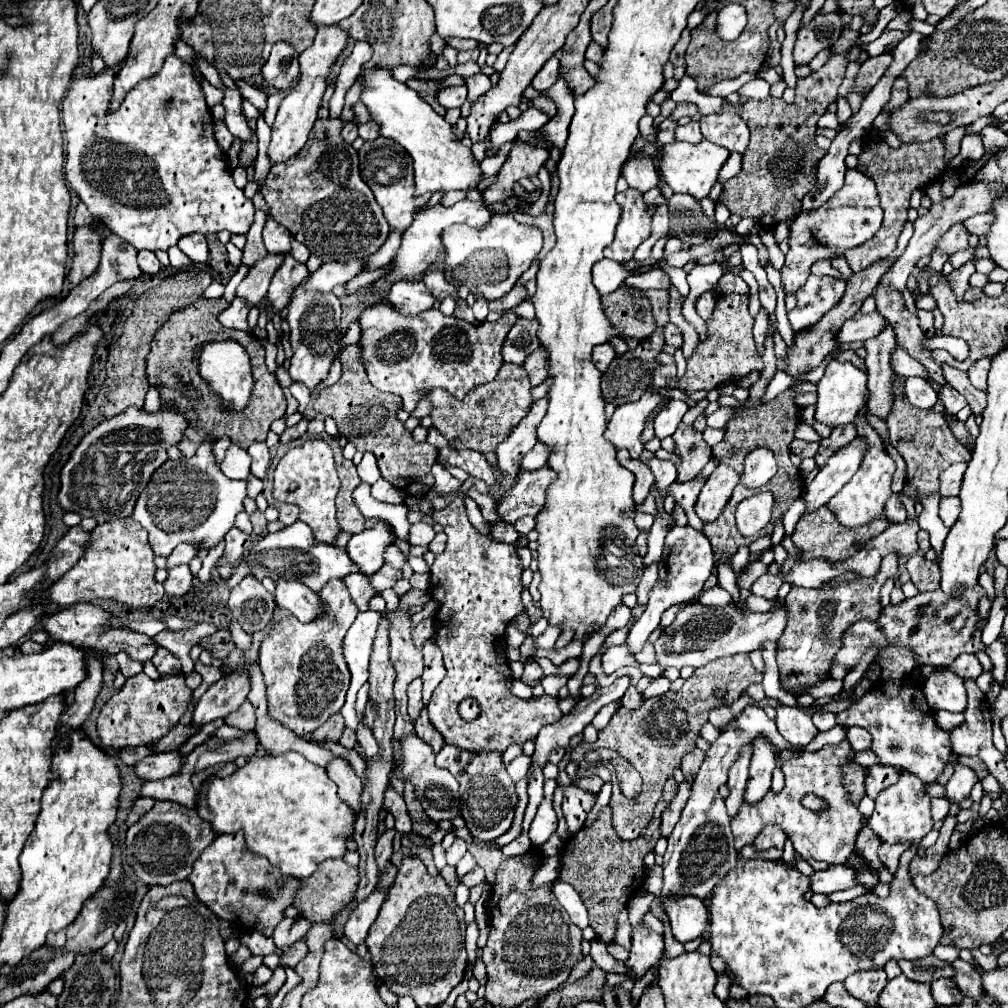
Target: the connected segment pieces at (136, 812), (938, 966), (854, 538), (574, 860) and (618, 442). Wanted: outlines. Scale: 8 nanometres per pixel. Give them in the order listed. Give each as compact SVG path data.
M138 798L138 800L134 802L134 808L132 808L130 814L128 814L126 826L132 826L136 820L140 820L140 816L144 816L144 812L150 812L154 802L156 802L156 800L152 800L152 798Z
M926 956L924 960L902 960L898 962L902 972L914 982L932 982L936 978L952 978L954 968L948 962L938 960L936 956Z
M822 506L818 508L814 514L808 514L800 520L800 524L796 524L796 530L792 534L794 544L800 548L800 558L802 560L810 560L810 558L818 558L818 556L826 556L832 562L836 560L844 560L850 558L852 554L856 554L868 540L872 540L874 536L882 534L892 522L884 516L880 516L880 520L872 520L872 524L864 524L860 528L844 528L844 524L840 524L832 512Z
M668 778L648 828L636 840L632 840L632 842L620 840L616 836L616 832L612 830L610 808L602 808L598 812L596 820L588 828L582 828L580 832L576 832L562 848L564 868L562 868L558 880L572 884L576 888L576 892L582 896L582 902L590 914L590 926L594 928L596 936L604 944L614 940L618 914L626 908L628 900L644 884L644 878L646 878L644 856L654 850L654 846L660 838L660 814L670 804L670 800L676 796L676 788L678 788L678 784L674 782L674 778Z
M644 392L640 400L618 406L604 432L606 440L610 440L618 450L624 448L632 458L640 460L640 452L645 449L642 444L642 430L648 414L658 406L660 400L660 394Z

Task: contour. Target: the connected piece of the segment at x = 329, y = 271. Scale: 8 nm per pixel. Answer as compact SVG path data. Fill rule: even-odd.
M358 258L358 260L344 260L344 262L326 262L318 272L312 272L304 288L306 290L318 290L318 292L330 292L336 284L346 284L350 282L356 274L360 274L366 268L368 260Z

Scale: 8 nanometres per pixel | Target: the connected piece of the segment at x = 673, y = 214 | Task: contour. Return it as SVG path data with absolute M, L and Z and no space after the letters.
M674 194L668 198L670 230L668 238L680 238L682 242L696 246L702 244L710 234L710 220L704 218L700 200L688 194Z

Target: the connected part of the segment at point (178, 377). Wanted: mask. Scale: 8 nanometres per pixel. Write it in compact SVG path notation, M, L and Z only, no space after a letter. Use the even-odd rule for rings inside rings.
M224 298L214 300L196 300L194 304L176 310L154 334L154 340L150 344L148 360L146 360L146 372L150 386L156 386L160 392L160 404L176 404L184 416L188 416L188 432L184 432L184 440L180 440L178 448L188 458L196 452L196 448L202 444L202 440L212 434L216 438L228 436L236 446L248 448L254 442L264 442L266 434L270 430L270 424L276 418L282 418L286 414L286 398L282 394L282 388L276 382L276 376L272 376L266 370L264 364L264 346L252 336L252 332L244 330L230 330L224 328L218 322L218 314L226 310L230 302ZM220 340L236 340L248 350L248 356L252 360L252 378L254 378L254 390L252 400L248 402L248 408L244 412L224 412L224 404L216 392L200 380L200 374L196 372L196 348L206 342L220 342Z

